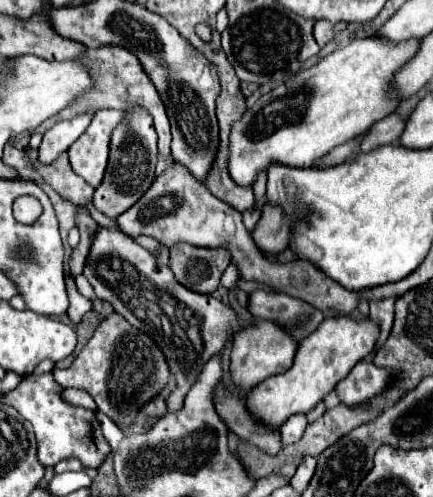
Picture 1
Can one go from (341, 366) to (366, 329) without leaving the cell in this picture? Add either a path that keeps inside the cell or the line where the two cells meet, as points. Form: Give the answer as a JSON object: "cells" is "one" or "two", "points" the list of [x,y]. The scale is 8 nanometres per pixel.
{"cells":"one","points":[[357,338]]}

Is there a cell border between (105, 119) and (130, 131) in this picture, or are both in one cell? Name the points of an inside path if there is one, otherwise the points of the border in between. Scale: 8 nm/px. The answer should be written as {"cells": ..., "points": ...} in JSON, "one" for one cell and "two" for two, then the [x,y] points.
{"cells":"two","points":[[95,190],[104,180],[109,161],[112,133],[122,123],[127,121],[127,110]]}

